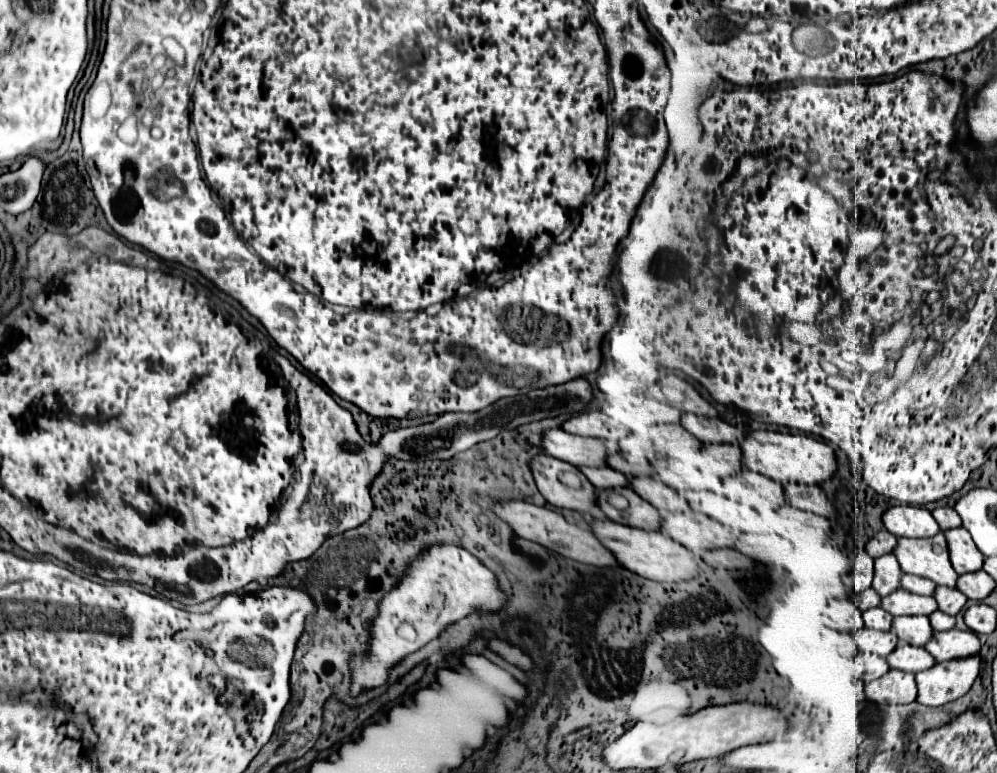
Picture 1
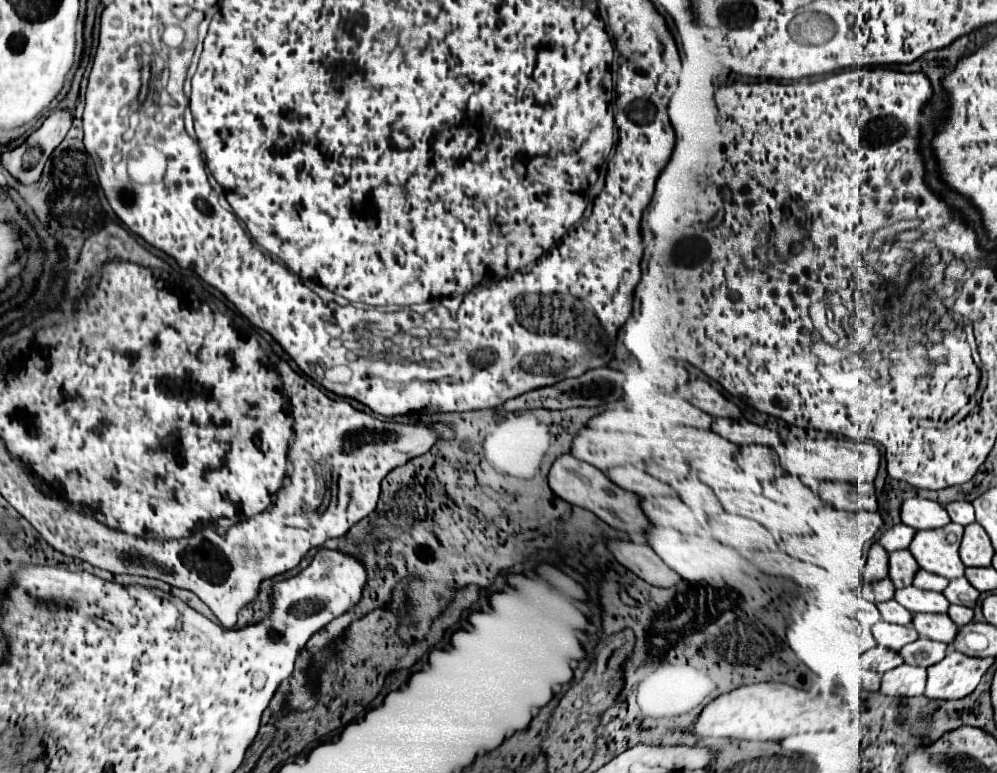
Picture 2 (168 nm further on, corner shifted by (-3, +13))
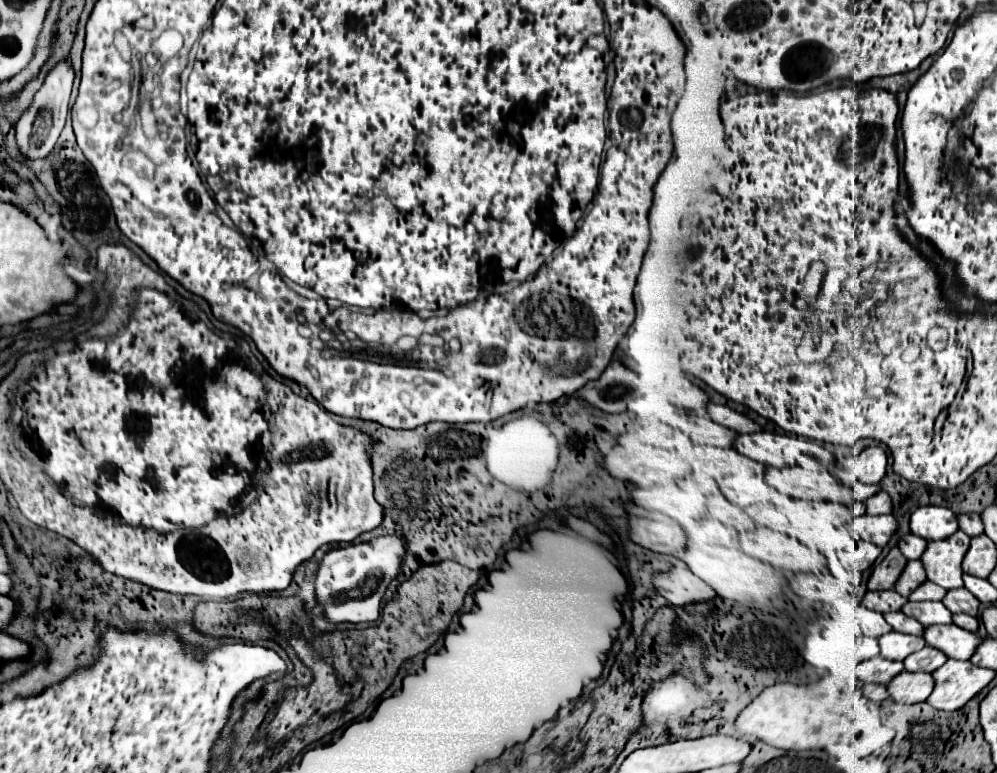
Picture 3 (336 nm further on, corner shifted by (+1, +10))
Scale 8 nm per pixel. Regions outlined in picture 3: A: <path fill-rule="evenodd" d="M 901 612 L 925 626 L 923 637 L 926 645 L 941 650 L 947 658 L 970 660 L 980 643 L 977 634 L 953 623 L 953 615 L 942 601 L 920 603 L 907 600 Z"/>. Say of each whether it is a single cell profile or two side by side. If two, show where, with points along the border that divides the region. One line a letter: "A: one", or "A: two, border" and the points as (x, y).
A: two, border (952, 623), (933, 623), (925, 627)

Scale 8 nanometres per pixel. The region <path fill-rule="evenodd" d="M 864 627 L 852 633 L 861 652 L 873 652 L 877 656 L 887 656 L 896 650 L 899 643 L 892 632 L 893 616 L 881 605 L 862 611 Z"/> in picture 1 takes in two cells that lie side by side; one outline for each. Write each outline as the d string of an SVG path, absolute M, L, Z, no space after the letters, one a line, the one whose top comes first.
M881 605L862 611L864 627L882 631L892 631L893 616Z
M860 628L852 633L853 639L861 652L873 652L877 656L887 656L896 650L899 643L897 635L892 631Z

